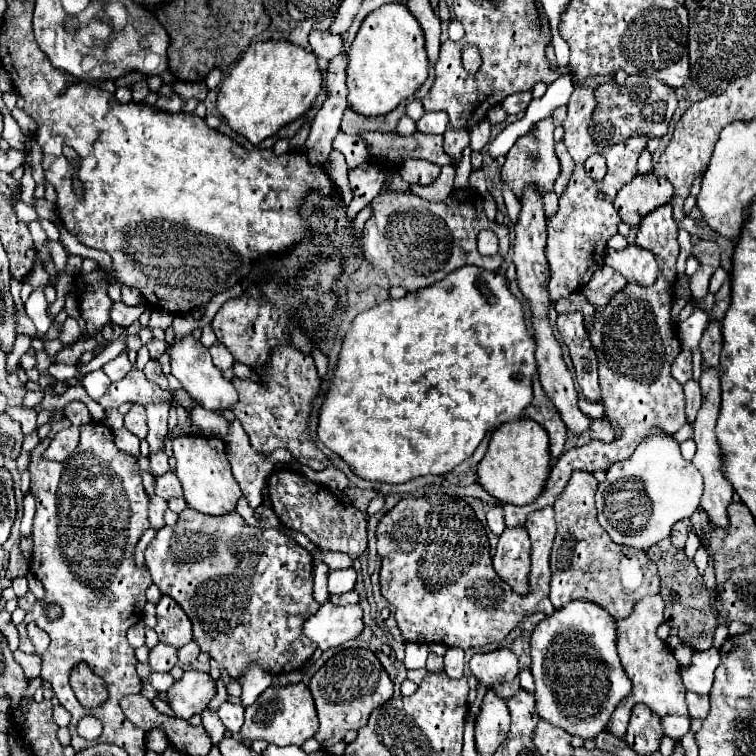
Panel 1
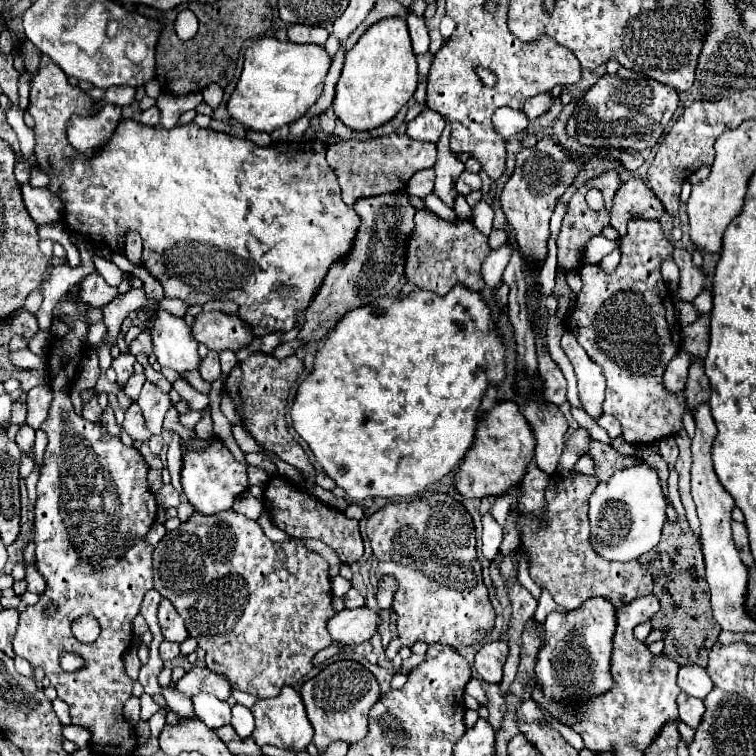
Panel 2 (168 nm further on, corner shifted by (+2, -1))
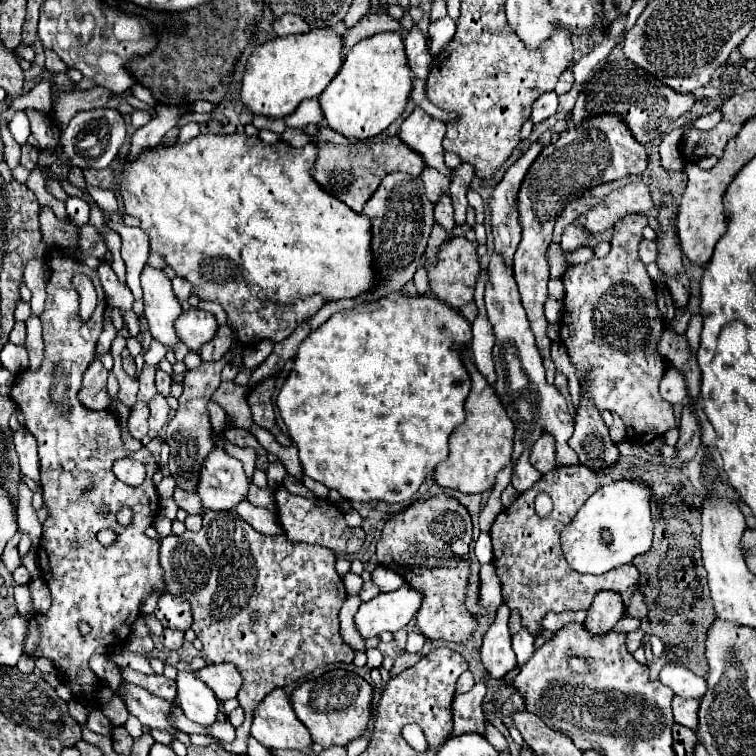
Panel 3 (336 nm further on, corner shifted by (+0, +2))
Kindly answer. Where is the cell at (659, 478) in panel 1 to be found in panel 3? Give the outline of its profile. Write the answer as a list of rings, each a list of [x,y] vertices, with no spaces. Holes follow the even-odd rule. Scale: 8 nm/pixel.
[[[615,480],[591,494],[561,534],[561,546],[571,568],[581,574],[603,574],[647,552],[653,540],[651,494],[651,486],[637,480]]]

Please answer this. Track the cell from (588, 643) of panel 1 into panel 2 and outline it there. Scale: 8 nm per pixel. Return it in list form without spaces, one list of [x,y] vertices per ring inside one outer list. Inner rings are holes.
[[[587,599],[579,609],[571,613],[551,613],[545,621],[545,645],[539,649],[535,675],[541,681],[543,693],[553,699],[565,699],[571,703],[577,695],[601,695],[613,687],[609,675],[609,657],[613,647],[613,635],[617,627],[615,607],[603,599]]]

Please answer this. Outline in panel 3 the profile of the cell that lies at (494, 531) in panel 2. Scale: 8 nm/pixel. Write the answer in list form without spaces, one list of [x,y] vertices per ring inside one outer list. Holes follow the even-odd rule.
[[[483,532],[475,544],[475,556],[481,564],[487,564],[493,560],[493,544],[491,544],[491,536],[487,532]]]

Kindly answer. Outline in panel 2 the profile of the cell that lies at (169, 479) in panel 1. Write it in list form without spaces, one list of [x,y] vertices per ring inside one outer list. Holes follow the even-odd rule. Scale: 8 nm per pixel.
[[[163,485],[163,489],[157,493],[157,503],[159,503],[161,509],[179,507],[181,497],[179,497],[179,493],[173,489],[173,485]]]

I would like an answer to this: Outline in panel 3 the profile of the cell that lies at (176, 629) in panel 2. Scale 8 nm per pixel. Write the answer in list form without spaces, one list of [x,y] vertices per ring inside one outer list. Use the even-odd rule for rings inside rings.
[[[163,594],[159,598],[153,614],[165,628],[173,628],[173,630],[181,630],[181,632],[191,628],[191,608],[181,596]]]

